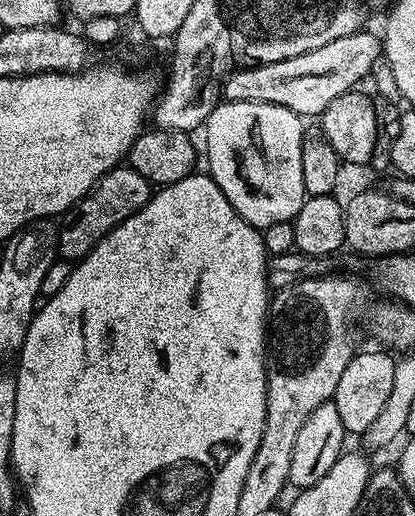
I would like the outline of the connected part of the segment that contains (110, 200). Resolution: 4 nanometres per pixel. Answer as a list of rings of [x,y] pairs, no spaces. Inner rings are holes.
[[[128,164],[114,166],[98,180],[96,186],[84,198],[65,211],[57,231],[58,255],[70,264],[80,262],[89,255],[91,248],[99,244],[99,240],[103,240],[103,236],[107,236],[107,232],[123,224],[127,216],[139,212],[139,208],[146,206],[150,197],[151,183],[139,176],[139,172],[132,170]]]

